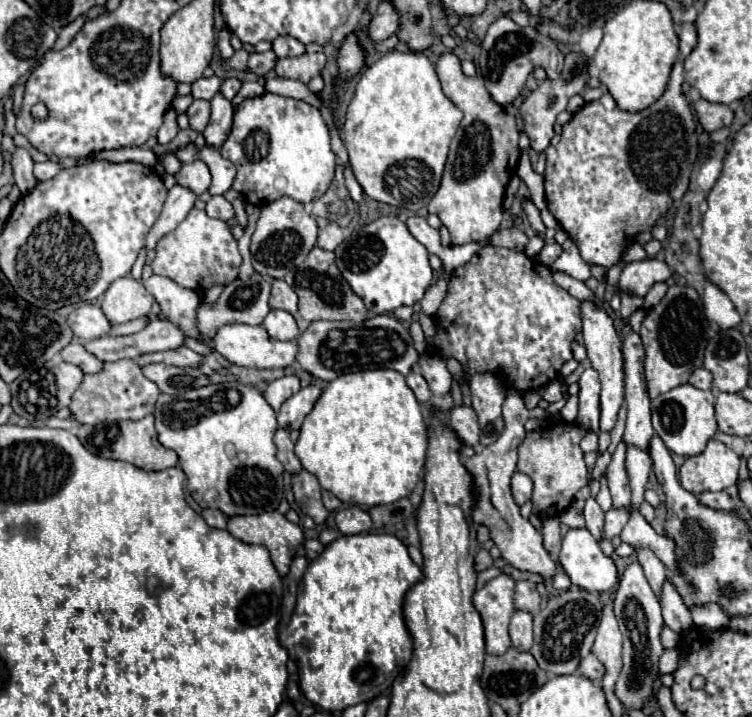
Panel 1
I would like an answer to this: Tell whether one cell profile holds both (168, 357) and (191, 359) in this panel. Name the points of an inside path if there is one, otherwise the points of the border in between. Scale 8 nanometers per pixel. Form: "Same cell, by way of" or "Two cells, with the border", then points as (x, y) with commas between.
Same cell, by way of (190, 360)

